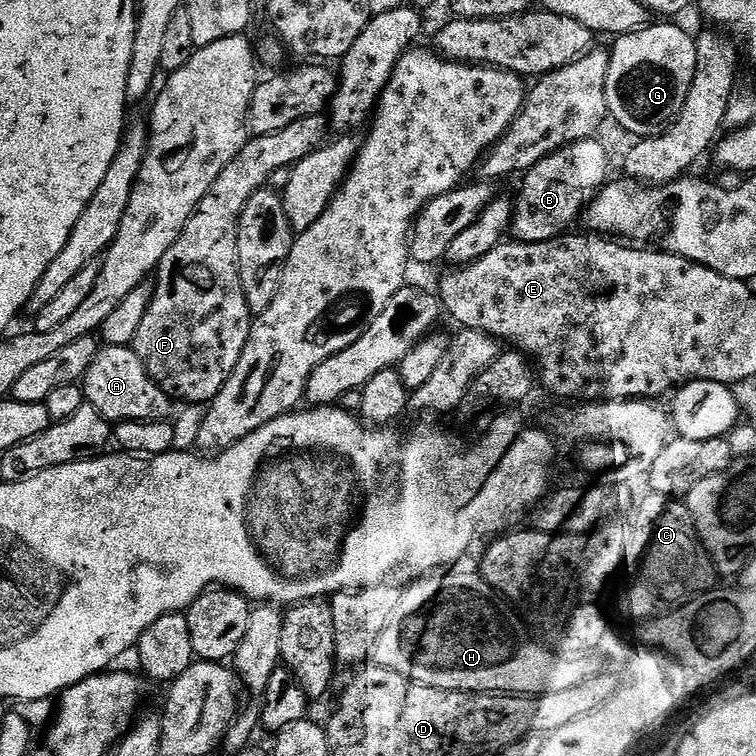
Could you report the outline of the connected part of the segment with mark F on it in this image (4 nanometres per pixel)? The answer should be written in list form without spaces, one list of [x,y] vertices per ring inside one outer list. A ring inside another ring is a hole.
[[[319,115],[302,118],[302,122],[293,122],[286,126],[286,130],[278,130],[278,134],[252,136],[246,147],[236,155],[234,162],[230,162],[230,166],[218,174],[214,186],[210,186],[206,198],[202,198],[180,237],[162,258],[154,273],[156,289],[150,310],[146,310],[131,347],[138,354],[142,366],[146,366],[148,377],[164,389],[169,397],[177,401],[185,400],[188,404],[207,405],[234,374],[234,366],[238,366],[238,358],[242,358],[242,350],[246,350],[254,319],[242,290],[238,262],[238,230],[242,210],[246,210],[246,202],[250,202],[253,194],[272,180],[276,170],[291,168],[302,158],[317,152],[325,143],[324,135],[329,132],[329,121]]]

